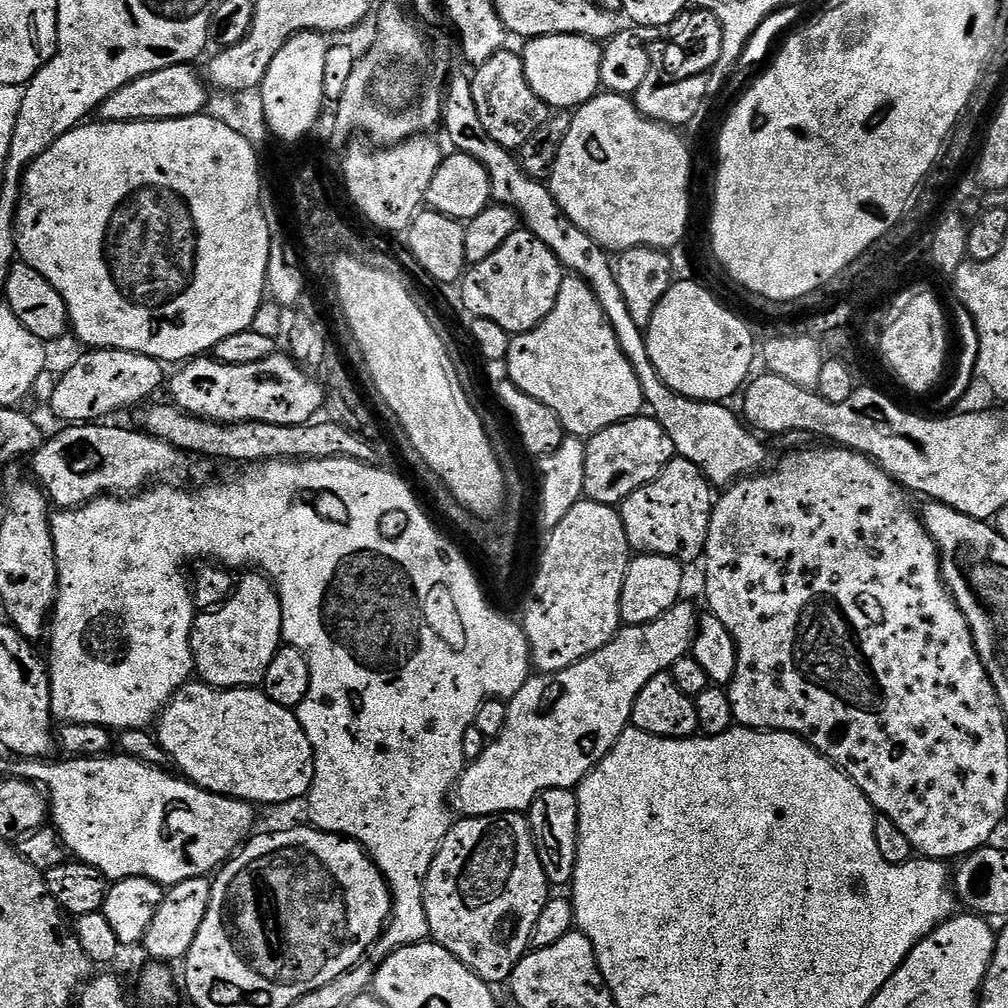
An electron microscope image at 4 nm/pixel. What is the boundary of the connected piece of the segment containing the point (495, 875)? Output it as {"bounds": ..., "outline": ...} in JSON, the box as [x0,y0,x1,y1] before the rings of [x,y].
{"bounds":[424,812,550,986],"outline":[[[502,812],[498,816],[465,816],[457,819],[436,851],[434,862],[430,866],[430,874],[424,887],[424,905],[426,906],[426,922],[430,922],[430,936],[433,941],[458,957],[476,977],[489,986],[497,986],[509,979],[516,968],[516,963],[526,955],[532,943],[532,935],[538,926],[539,915],[550,899],[550,885],[542,870],[542,862],[538,858],[536,844],[532,841],[532,827],[527,819],[518,812]]]}

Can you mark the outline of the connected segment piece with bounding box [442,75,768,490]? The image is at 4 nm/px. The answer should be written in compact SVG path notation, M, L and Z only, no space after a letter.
M467 75L456 76L447 81L443 128L455 151L464 152L482 162L482 166L490 174L493 201L513 208L523 227L542 238L542 242L546 242L546 246L550 246L552 253L559 258L561 265L571 275L585 280L590 290L594 290L604 311L604 317L610 322L618 338L622 354L626 354L626 358L634 366L634 374L638 374L647 411L661 424L663 430L670 434L676 456L681 460L694 462L694 466L698 466L698 470L707 478L709 484L720 490L735 484L737 480L743 480L745 476L759 473L768 460L768 448L760 441L763 439L755 431L749 430L745 421L727 408L727 403L691 400L676 393L662 380L650 360L645 329L640 328L634 318L630 318L630 310L622 298L622 290L618 290L618 278L609 253L596 245L594 238L578 230L578 226L574 226L570 218L566 218L566 214L552 197L547 183L526 175L520 169L517 157L509 149L498 146L498 142L494 142L494 138L486 134L486 126L482 126L482 118L478 118L478 106L474 106L472 81Z

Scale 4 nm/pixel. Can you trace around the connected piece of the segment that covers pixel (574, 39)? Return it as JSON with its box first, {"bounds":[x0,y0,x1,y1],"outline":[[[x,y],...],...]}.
{"bounds":[523,36,603,110],"outline":[[[540,36],[523,45],[526,82],[552,110],[575,110],[601,91],[603,47],[585,36]]]}

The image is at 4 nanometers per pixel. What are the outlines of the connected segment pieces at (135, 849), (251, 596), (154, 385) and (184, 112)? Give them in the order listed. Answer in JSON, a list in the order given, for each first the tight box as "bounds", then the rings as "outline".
[{"bounds":[19,754,257,886],"outline":[[[109,754],[107,756],[90,756],[87,758],[63,758],[64,760],[53,759],[49,762],[43,760],[24,760],[21,763],[19,775],[25,780],[33,781],[41,786],[46,786],[46,795],[50,801],[50,820],[54,825],[57,837],[61,844],[69,853],[72,852],[77,861],[82,864],[89,864],[108,877],[109,881],[125,880],[126,878],[138,878],[144,876],[147,880],[152,880],[155,884],[171,886],[181,884],[190,878],[208,876],[215,873],[217,869],[228,863],[236,855],[238,849],[253,835],[252,827],[256,824],[257,809],[246,800],[233,800],[230,796],[219,796],[213,792],[207,792],[204,788],[199,788],[187,778],[179,775],[171,776],[164,772],[163,767],[143,764],[134,758],[123,754]]]},{"bounds":[192,571,282,688],"outline":[[[259,571],[241,575],[232,595],[219,608],[204,610],[192,624],[194,672],[211,688],[254,688],[263,685],[274,654],[282,647],[282,606],[276,585]]]},{"bounds":[52,348,165,422],"outline":[[[94,348],[85,353],[65,370],[52,392],[52,412],[64,420],[60,422],[100,422],[123,408],[151,401],[163,384],[165,387],[165,365],[146,354],[117,348]]]},{"bounds":[99,64,210,124],"outline":[[[192,64],[166,66],[166,70],[146,74],[122,86],[122,90],[114,90],[114,94],[100,104],[99,119],[106,124],[121,124],[131,120],[177,120],[201,115],[207,109],[204,107],[208,104],[210,88],[194,69]]]}]

